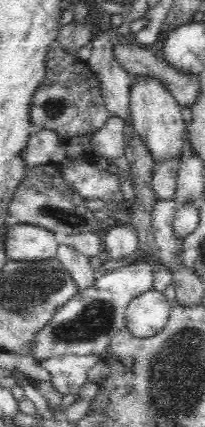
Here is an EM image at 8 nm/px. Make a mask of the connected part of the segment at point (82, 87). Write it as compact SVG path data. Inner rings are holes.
M57 42L48 47L44 66L45 78L37 86L29 104L32 131L36 133L43 128L50 128L67 141L73 136L90 136L95 130L99 130L107 122L110 112L102 99L95 71L87 62L64 52Z

